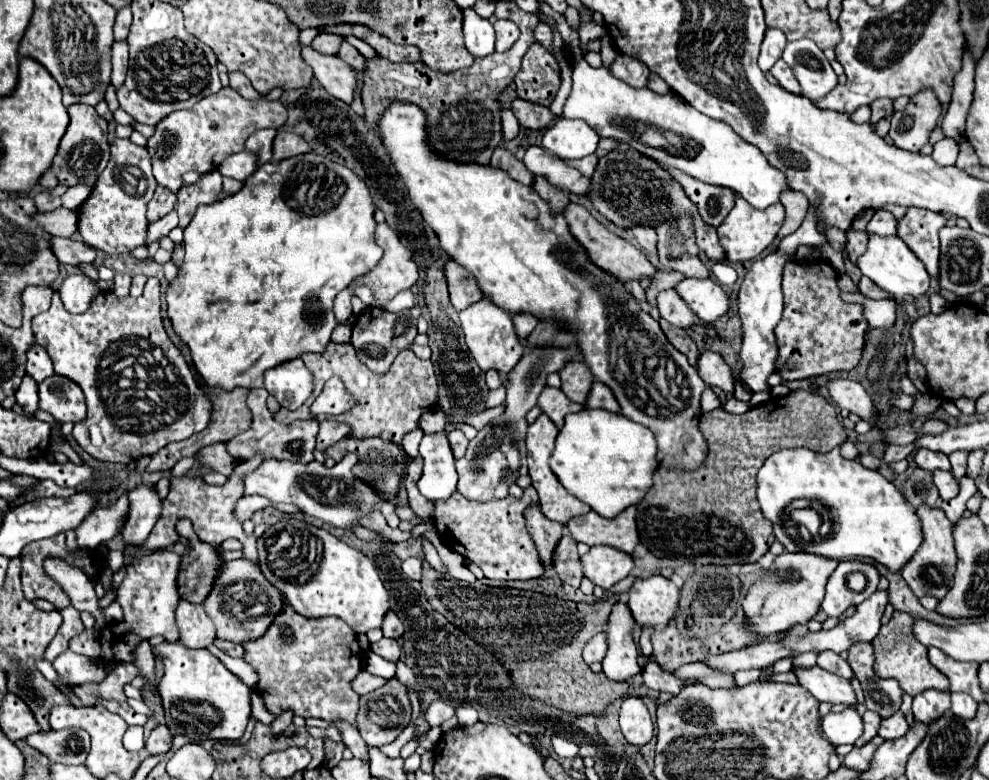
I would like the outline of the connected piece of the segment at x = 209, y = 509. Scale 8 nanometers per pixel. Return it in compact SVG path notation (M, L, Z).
M256 454L254 458L242 462L236 466L236 470L228 476L228 482L224 486L210 486L200 478L172 478L172 488L168 492L168 496L164 498L164 508L162 508L162 516L158 518L154 530L150 532L148 540L144 544L138 544L138 548L148 548L148 550L160 550L160 548L170 548L176 540L178 540L178 532L176 532L176 522L180 518L188 518L194 526L194 532L198 534L198 538L202 542L208 544L222 544L228 538L238 538L243 543L242 552L248 560L256 562L258 560L258 550L255 536L248 536L242 530L242 522L236 520L234 516L234 508L236 502L244 496L244 488L242 488L242 476L246 472L252 472L254 468L258 468L258 464L262 462L262 456Z

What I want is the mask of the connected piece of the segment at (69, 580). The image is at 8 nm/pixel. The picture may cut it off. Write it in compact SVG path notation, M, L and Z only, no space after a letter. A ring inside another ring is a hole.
M48 558L44 562L44 568L48 572L50 578L54 578L64 592L70 596L72 606L80 612L90 612L94 616L94 628L100 630L106 626L106 618L98 606L98 596L94 592L94 584L88 580L88 576L84 572L80 572L80 568L68 566L66 562L58 560L58 558Z

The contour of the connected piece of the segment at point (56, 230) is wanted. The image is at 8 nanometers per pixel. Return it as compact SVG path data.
M58 208L54 212L38 212L36 222L50 232L52 236L62 236L70 238L78 230L78 212L68 210L68 208Z

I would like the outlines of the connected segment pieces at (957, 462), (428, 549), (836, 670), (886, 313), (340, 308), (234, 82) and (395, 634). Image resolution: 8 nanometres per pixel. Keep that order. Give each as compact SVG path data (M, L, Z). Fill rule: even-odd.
M956 451L949 456L952 467L951 472L958 481L960 481L960 478L966 474L968 454L969 452L967 451Z
M422 538L422 544L424 544L424 554L426 554L426 562L434 568L434 570L438 570L438 572L442 572L442 574L446 574L448 570L446 570L446 566L442 564L442 560L440 560L440 556L438 556L438 552L436 552L436 548L428 542L428 540L424 540Z
M832 651L821 652L817 657L817 665L822 669L832 672L838 676L851 680L854 673L848 662L839 654ZM824 664L824 666L822 666Z
M858 294L856 298L864 304L864 316L872 328L890 328L896 322L896 302L894 300L870 300Z
M342 290L334 298L334 314L340 322L346 322L352 316L352 304L350 304L350 292L348 290Z
M230 72L228 76L230 76L230 88L234 88L242 98L246 98L246 100L258 100L260 98L260 94L252 88L250 80L242 72L238 72L238 74Z
M394 612L386 614L384 624L382 624L382 632L384 632L386 638L394 638L394 640L400 640L400 636L404 634L404 626L402 626L400 618Z

